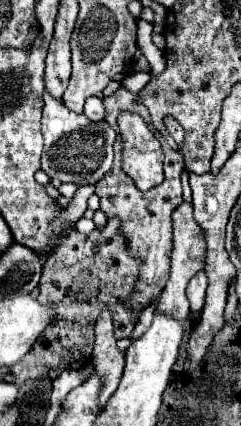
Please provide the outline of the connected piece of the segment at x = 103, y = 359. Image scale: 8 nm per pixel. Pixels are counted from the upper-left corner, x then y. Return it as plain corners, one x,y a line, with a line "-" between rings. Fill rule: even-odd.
109,309
101,311
95,323
95,347
91,361
95,365
95,373
105,379
105,389
99,395
99,405
105,407
109,397
115,393
125,367
125,353
117,349
117,337
113,335
113,313

